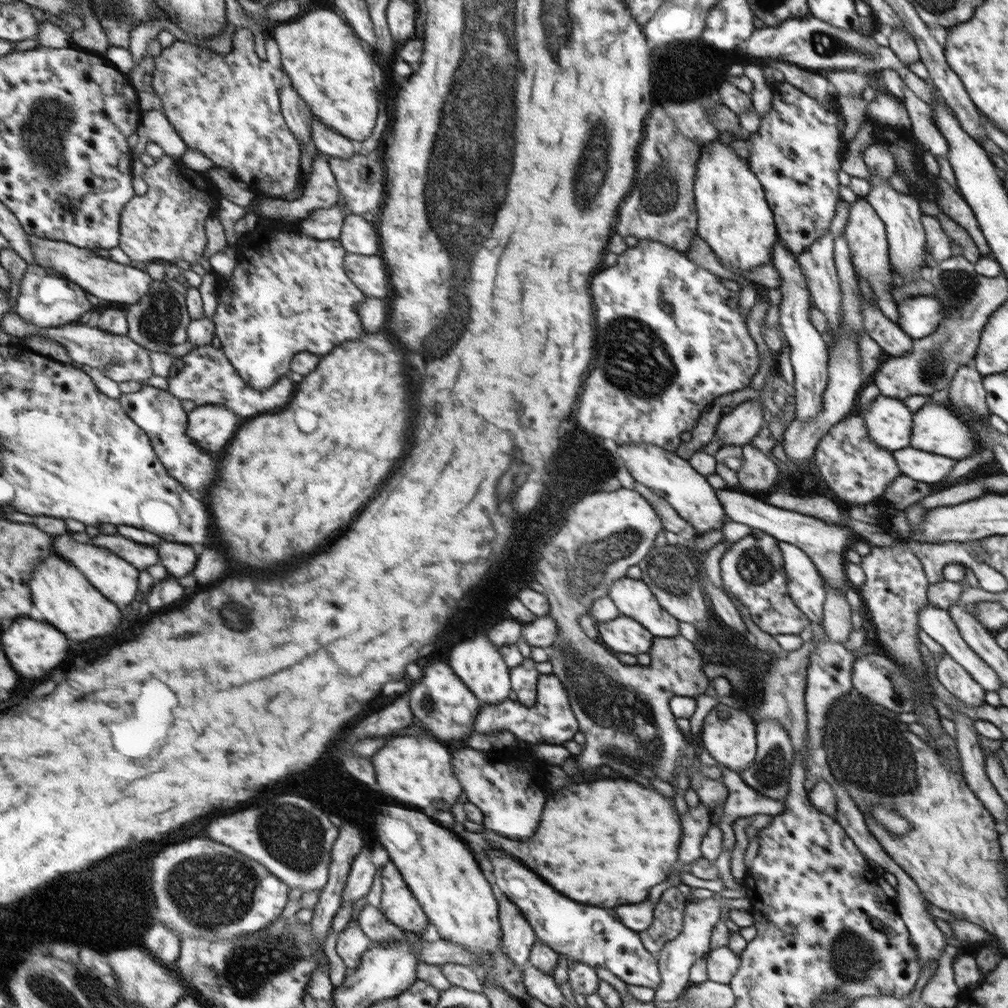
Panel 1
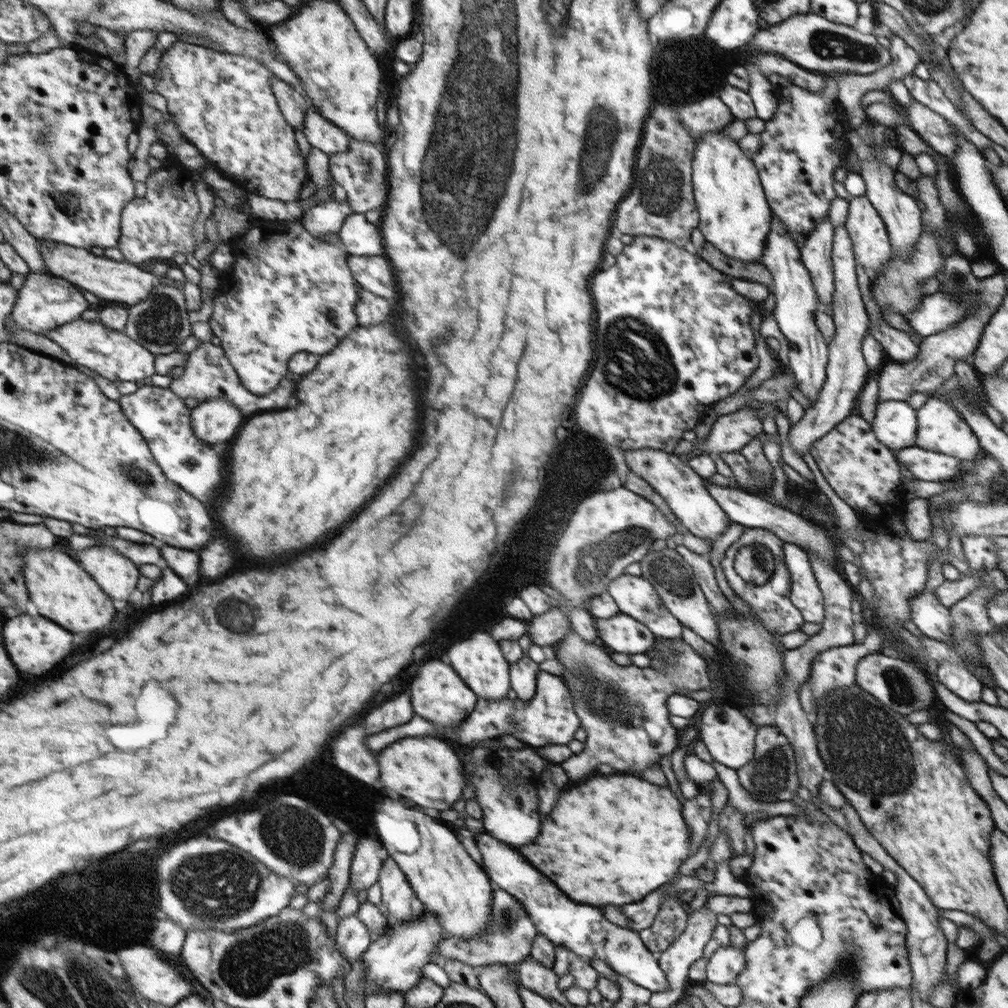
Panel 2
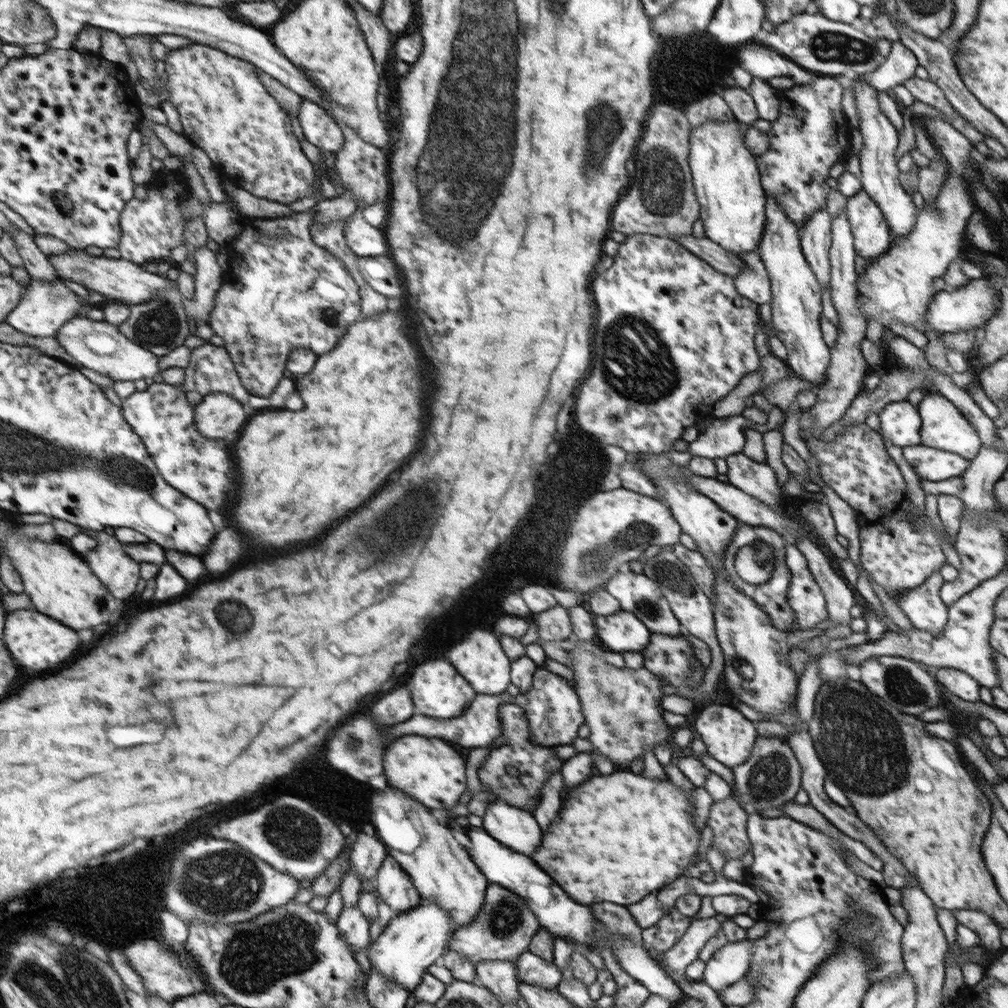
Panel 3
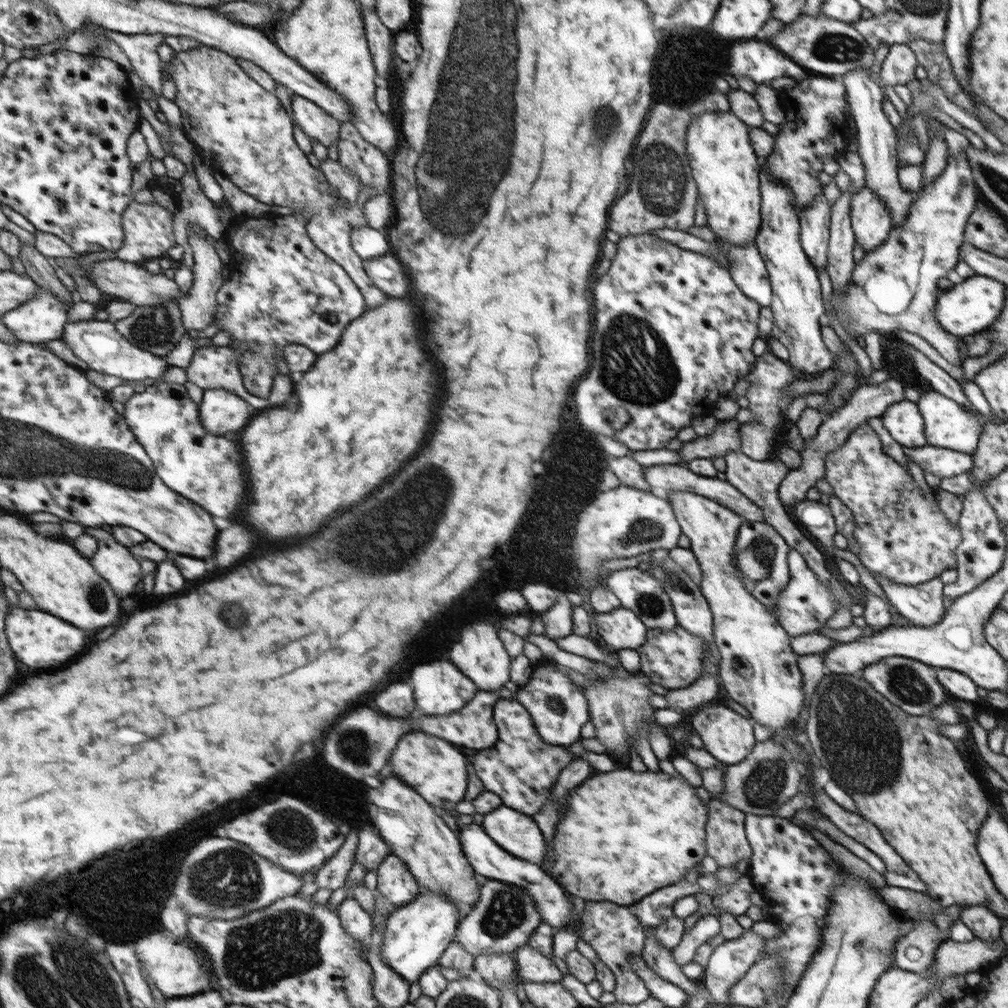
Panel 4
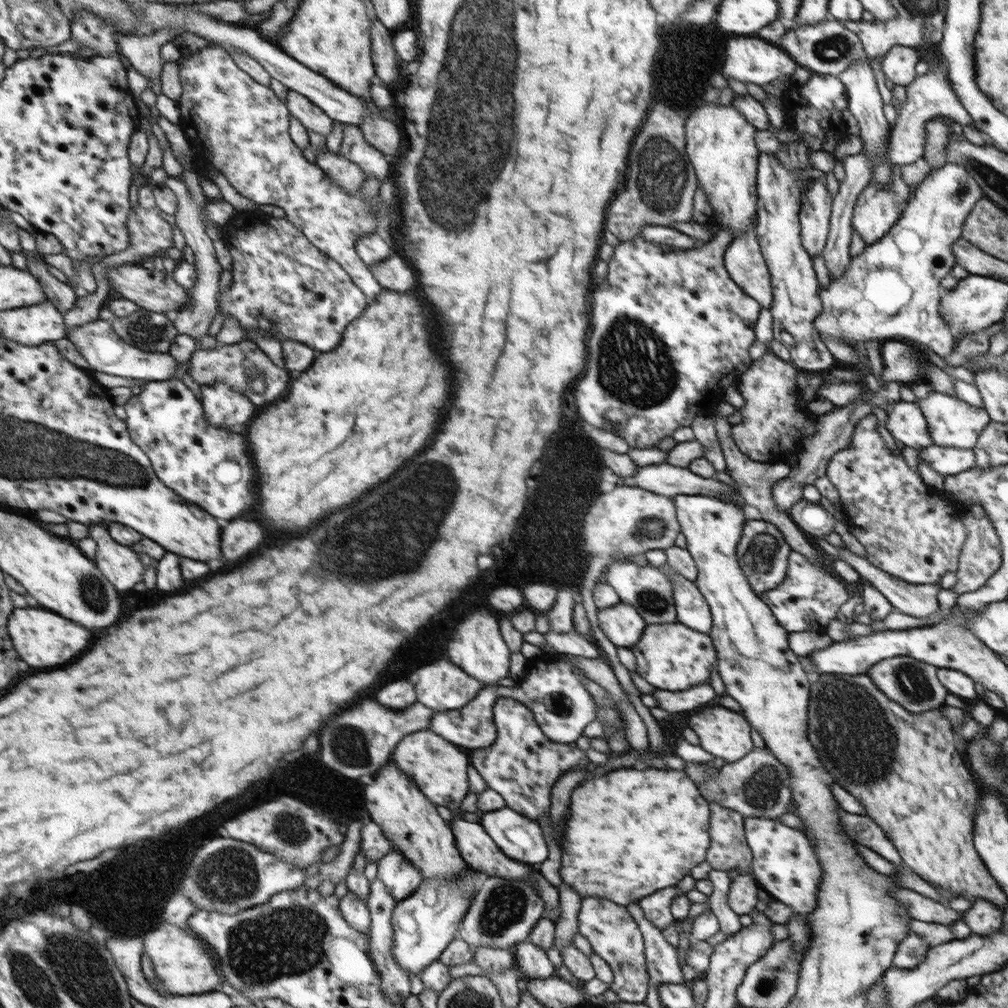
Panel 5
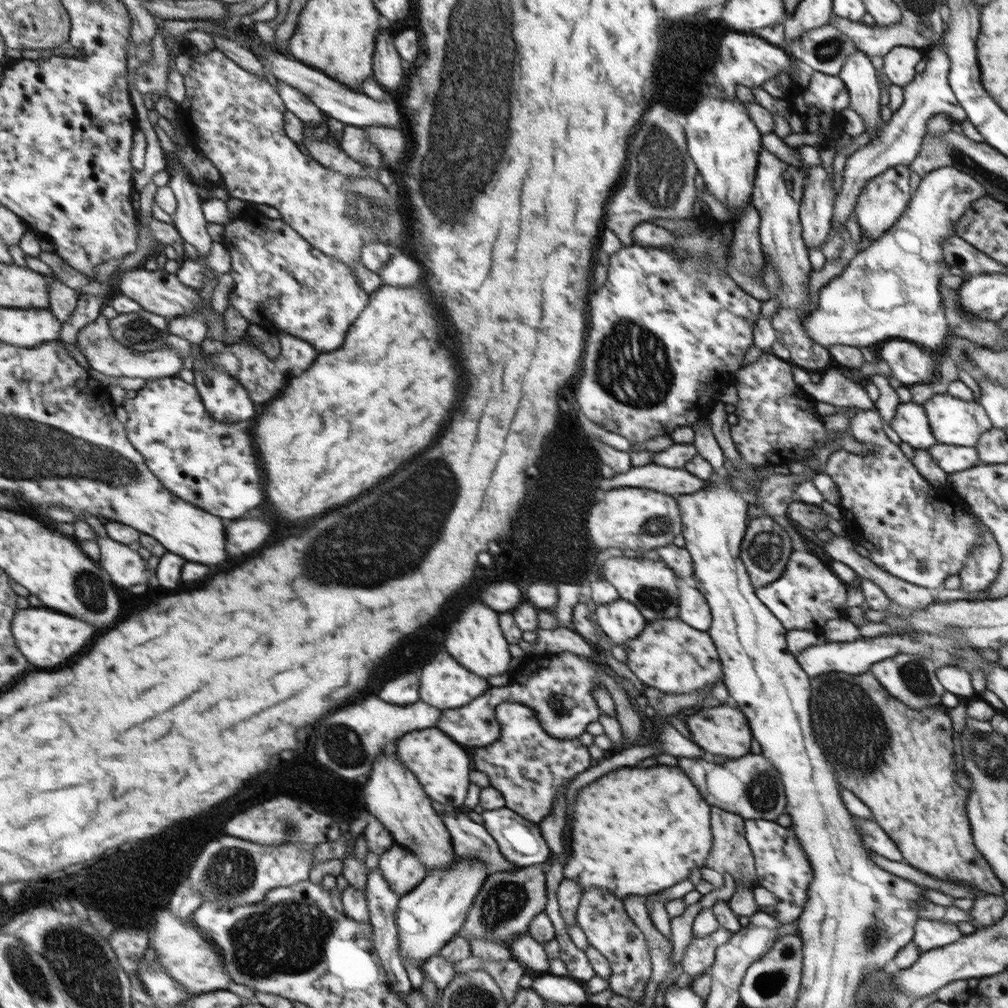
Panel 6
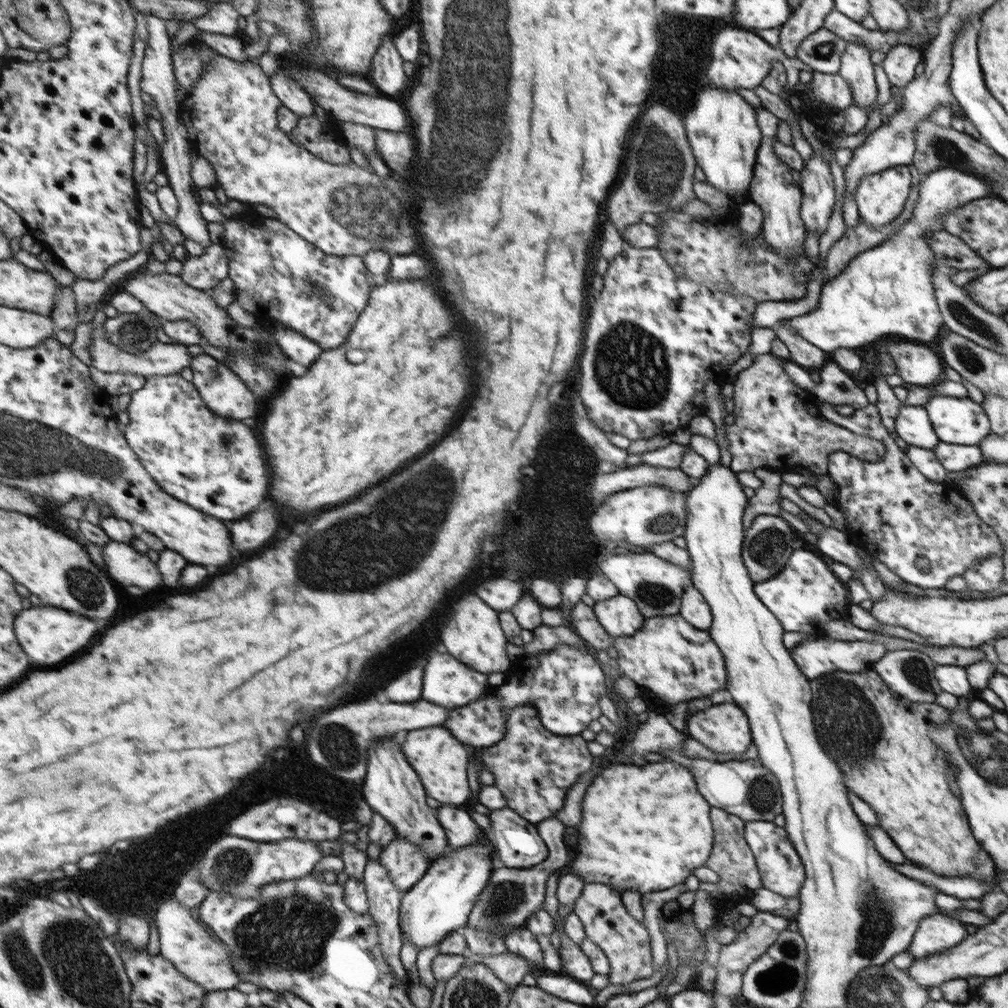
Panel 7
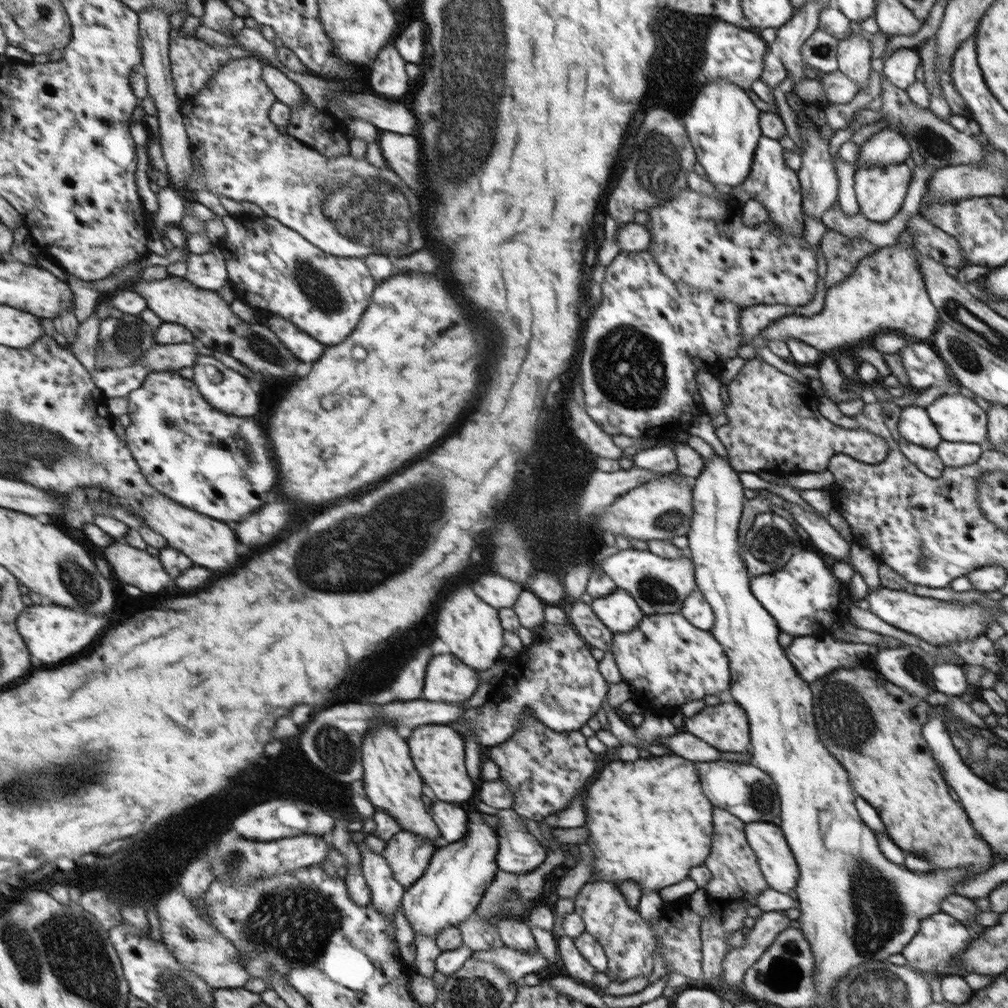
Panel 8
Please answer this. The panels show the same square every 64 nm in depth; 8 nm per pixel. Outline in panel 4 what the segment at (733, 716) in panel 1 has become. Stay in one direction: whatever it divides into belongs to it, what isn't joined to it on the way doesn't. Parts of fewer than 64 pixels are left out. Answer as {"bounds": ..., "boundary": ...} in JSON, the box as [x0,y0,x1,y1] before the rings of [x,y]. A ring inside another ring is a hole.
{"bounds":[692,705,756,766],"boundary":[[[726,705],[710,706],[700,710],[692,718],[692,728],[700,734],[703,748],[724,766],[743,762],[754,750],[754,744],[756,744],[750,719],[746,719]]]}

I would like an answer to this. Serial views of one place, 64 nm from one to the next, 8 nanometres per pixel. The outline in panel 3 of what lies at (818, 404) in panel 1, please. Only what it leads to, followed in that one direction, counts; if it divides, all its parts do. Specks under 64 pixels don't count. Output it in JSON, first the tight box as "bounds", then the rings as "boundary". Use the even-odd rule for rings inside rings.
{"bounds":[757,194,831,384],"boundary":[[[768,194],[768,216],[772,216],[772,224],[768,224],[768,236],[764,236],[765,248],[758,248],[757,253],[769,272],[771,282],[771,327],[776,333],[774,336],[784,343],[792,372],[806,382],[818,384],[824,380],[828,362],[831,362],[828,346],[822,340],[823,332],[820,332],[821,286],[803,250],[800,250],[803,246],[800,246],[797,225],[787,217],[787,213],[779,207],[779,200],[771,194]]]}

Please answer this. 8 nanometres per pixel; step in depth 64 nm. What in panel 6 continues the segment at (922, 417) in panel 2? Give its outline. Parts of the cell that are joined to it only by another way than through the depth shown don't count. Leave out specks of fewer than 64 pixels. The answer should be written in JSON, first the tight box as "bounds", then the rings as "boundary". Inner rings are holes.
{"bounds":[923,394,992,447],"boundary":[[[934,394],[923,403],[935,439],[940,444],[975,447],[982,435],[992,428],[990,416],[977,401],[964,401],[949,394]]]}

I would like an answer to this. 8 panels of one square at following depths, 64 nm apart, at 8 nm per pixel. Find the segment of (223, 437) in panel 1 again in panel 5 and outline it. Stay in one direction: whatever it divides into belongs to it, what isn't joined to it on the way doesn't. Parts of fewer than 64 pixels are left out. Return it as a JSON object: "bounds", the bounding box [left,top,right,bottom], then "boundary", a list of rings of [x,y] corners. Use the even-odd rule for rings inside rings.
{"bounds":[201,382,256,428],"boundary":[[[217,382],[212,386],[204,384],[201,390],[201,399],[207,412],[207,419],[218,428],[232,428],[238,424],[248,424],[256,414],[256,406],[252,399],[227,382]]]}

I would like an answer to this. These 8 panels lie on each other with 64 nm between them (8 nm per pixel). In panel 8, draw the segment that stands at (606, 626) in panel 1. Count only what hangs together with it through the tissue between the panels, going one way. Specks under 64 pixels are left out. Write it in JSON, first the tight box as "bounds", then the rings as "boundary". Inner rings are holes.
{"bounds":[591,588,643,633],"boundary":[[[616,588],[612,594],[594,598],[591,607],[612,633],[634,631],[643,620],[643,609],[631,593]]]}

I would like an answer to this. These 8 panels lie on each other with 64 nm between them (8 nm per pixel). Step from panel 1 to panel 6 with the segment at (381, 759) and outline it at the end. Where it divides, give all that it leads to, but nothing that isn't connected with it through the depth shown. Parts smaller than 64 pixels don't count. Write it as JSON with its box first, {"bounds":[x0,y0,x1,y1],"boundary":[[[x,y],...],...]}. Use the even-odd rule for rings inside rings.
{"bounds":[395,728,470,810],"boundary":[[[439,728],[410,732],[399,740],[400,742],[396,742],[395,752],[400,752],[398,754],[400,760],[404,760],[404,764],[408,764],[412,772],[416,772],[416,776],[420,776],[420,784],[424,784],[424,792],[428,792],[432,800],[448,808],[454,806],[456,810],[456,806],[462,806],[468,794],[468,784],[470,784],[468,782],[468,774],[470,774],[468,752],[460,744],[456,744],[455,740],[448,738],[447,733],[442,734]]]}

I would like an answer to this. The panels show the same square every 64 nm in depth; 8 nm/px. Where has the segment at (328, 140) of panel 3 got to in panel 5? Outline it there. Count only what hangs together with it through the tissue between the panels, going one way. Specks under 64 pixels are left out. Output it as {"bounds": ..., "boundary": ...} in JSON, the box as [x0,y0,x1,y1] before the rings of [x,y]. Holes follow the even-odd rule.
{"bounds":[288,90,336,137],"boundary":[[[288,90],[288,106],[291,108],[292,115],[299,118],[310,131],[318,132],[325,137],[334,132],[336,119],[300,92]]]}

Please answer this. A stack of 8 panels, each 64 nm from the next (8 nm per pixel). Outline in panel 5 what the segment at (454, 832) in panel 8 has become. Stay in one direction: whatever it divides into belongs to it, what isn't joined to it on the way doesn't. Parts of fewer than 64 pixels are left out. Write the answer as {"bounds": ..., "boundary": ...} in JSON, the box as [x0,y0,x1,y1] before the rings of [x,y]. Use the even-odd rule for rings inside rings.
{"bounds":[452,819,561,921],"boundary":[[[453,819],[452,828],[455,830],[456,840],[459,842],[459,851],[463,859],[471,868],[478,872],[484,872],[487,876],[499,876],[500,878],[509,878],[510,880],[523,880],[523,878],[534,878],[535,888],[540,898],[545,902],[543,916],[555,921],[555,918],[561,916],[560,897],[557,886],[551,885],[535,866],[523,862],[518,862],[513,858],[507,857],[501,848],[488,836],[481,823],[469,822],[465,819]]]}

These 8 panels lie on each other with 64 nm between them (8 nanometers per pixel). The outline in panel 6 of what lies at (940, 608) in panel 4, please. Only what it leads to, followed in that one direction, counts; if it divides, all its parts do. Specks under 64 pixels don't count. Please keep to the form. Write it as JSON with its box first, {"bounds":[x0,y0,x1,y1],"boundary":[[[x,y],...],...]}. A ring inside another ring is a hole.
{"bounds":[824,534,935,612],"boundary":[[[834,534],[830,542],[824,542],[824,549],[834,561],[840,562],[856,572],[858,579],[868,579],[877,584],[891,602],[899,604],[909,612],[922,610],[935,601],[929,588],[912,584],[885,572],[869,558],[860,556],[854,549],[853,543],[850,538],[842,538]]]}

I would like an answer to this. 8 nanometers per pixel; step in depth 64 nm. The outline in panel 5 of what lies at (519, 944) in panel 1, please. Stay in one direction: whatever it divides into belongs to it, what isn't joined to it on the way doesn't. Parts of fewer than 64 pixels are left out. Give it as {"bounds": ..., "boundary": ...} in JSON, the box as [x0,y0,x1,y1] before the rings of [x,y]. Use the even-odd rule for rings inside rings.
{"bounds":[460,876,545,953],"boundary":[[[487,876],[478,886],[468,914],[462,920],[460,936],[474,953],[479,946],[513,950],[517,944],[529,938],[530,931],[543,916],[545,902],[535,888],[534,878],[510,880],[499,876]]]}

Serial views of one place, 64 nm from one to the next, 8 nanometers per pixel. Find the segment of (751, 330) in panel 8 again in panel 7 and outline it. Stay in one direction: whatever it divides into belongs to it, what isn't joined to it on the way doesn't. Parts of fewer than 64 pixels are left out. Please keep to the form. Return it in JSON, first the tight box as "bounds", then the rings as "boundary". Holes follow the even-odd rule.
{"bounds":[754,183,919,328],"boundary":[[[919,183],[917,185],[912,185],[913,191],[909,195],[909,200],[907,203],[907,208],[903,211],[903,214],[899,216],[898,219],[893,220],[888,227],[874,228],[865,222],[859,220],[859,223],[856,226],[847,226],[845,235],[836,241],[832,247],[829,249],[829,253],[825,258],[826,266],[825,268],[819,269],[811,272],[811,282],[807,284],[808,296],[804,296],[802,300],[798,300],[797,303],[793,302],[762,302],[757,303],[756,310],[754,311],[754,326],[762,328],[773,328],[773,326],[782,319],[790,319],[795,316],[802,317],[804,314],[808,314],[810,311],[813,311],[817,304],[819,303],[819,295],[821,294],[821,288],[826,282],[830,279],[833,279],[836,275],[839,275],[846,267],[847,264],[861,252],[865,252],[873,246],[878,246],[884,239],[887,239],[887,236],[891,230],[902,226],[913,213],[914,205],[917,203],[919,195]]]}

